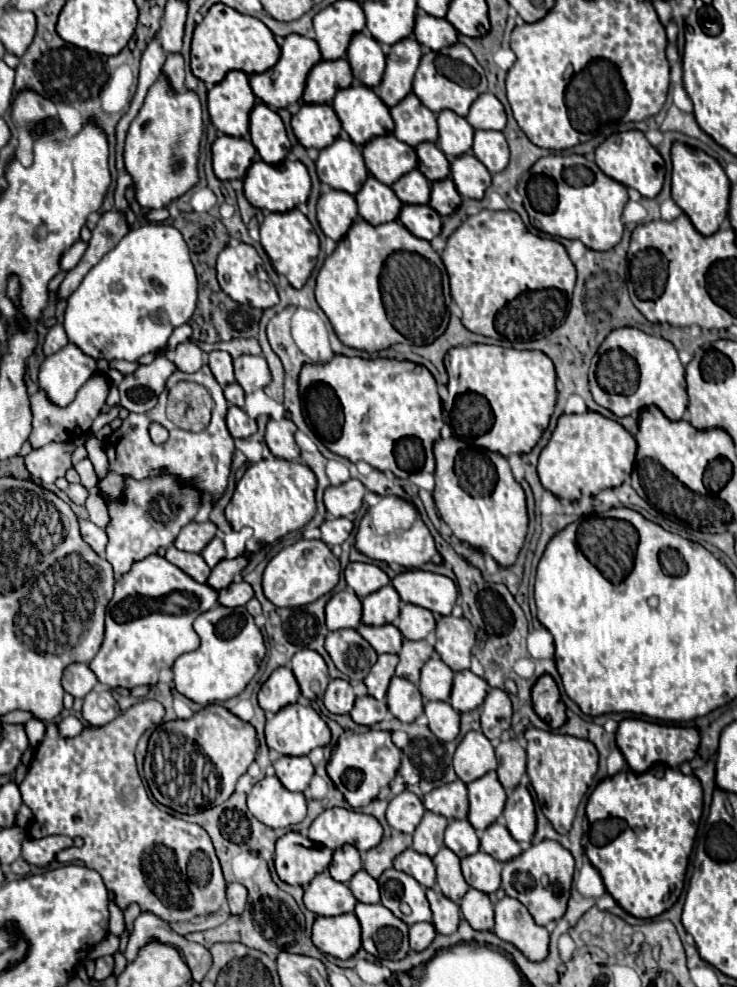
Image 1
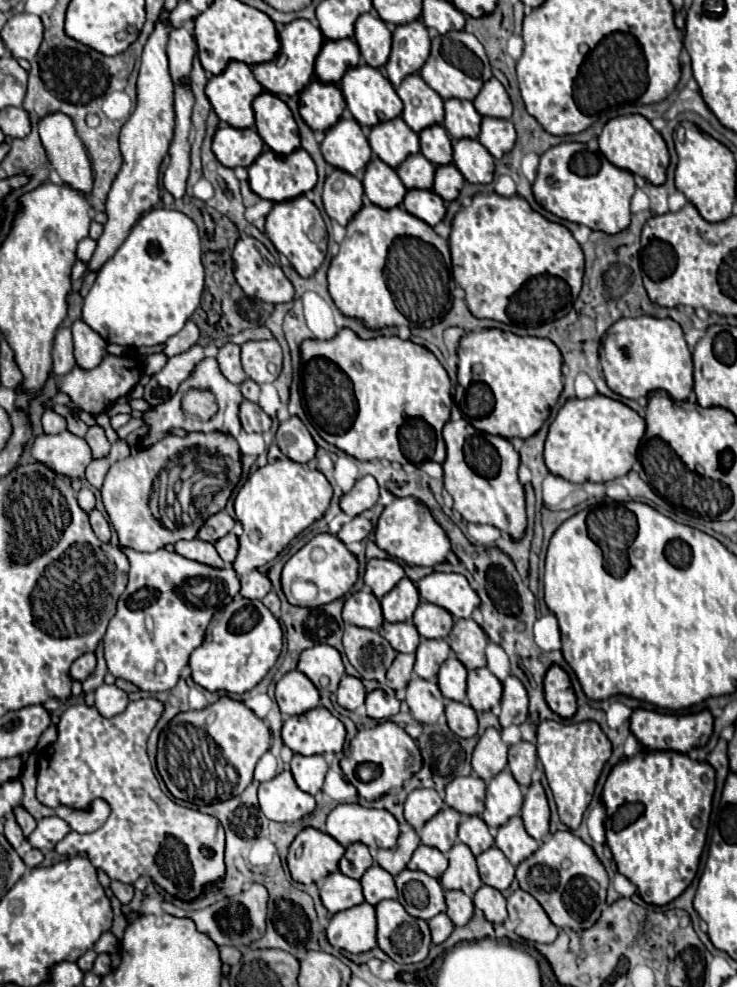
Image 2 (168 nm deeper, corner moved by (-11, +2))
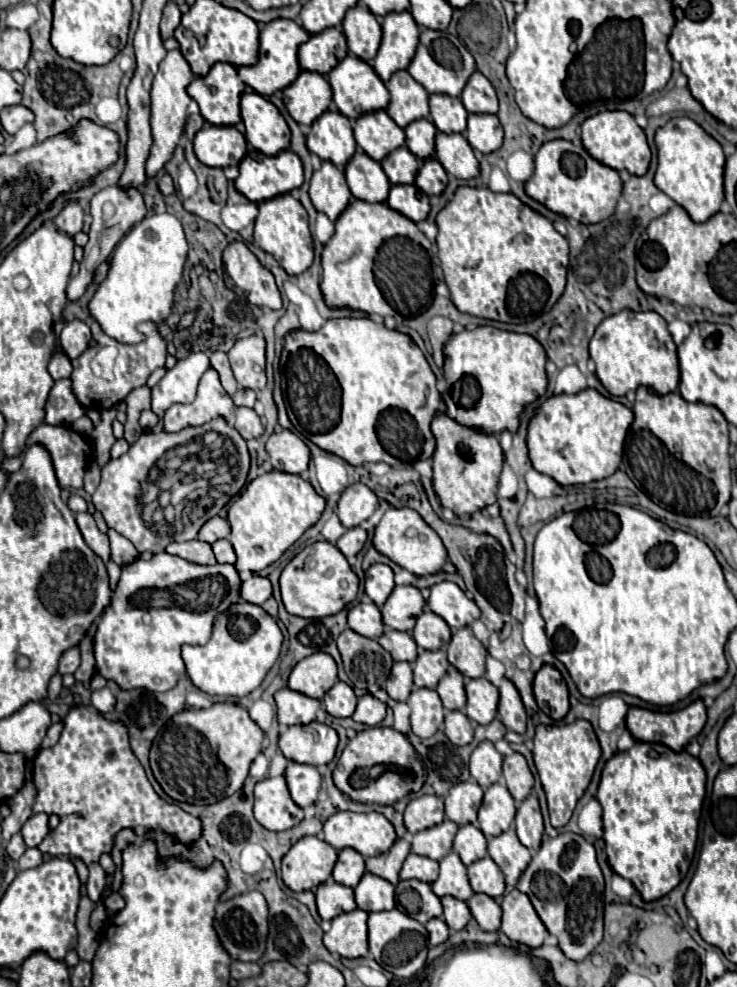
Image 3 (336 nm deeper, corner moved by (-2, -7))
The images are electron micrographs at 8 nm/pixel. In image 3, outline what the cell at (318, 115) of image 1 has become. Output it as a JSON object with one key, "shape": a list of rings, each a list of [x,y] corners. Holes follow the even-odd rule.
{"shape":[[[300,72],[296,82],[284,90],[284,104],[298,124],[310,126],[330,110],[332,88],[324,76],[316,76],[316,72]]]}

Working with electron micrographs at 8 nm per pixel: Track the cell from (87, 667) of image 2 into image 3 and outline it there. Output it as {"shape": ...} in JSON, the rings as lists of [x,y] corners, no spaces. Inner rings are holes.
{"shape":[[[70,648],[68,652],[64,652],[64,656],[60,658],[60,668],[58,672],[64,676],[64,674],[74,674],[80,666],[80,652],[78,648]]]}

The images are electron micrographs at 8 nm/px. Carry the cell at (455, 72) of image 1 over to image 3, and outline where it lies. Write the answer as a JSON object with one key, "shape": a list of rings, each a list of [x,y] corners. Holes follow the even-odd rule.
{"shape":[[[422,28],[420,44],[416,56],[408,66],[408,74],[418,84],[422,84],[428,94],[446,94],[458,98],[474,72],[476,72],[476,62],[460,38],[454,38],[448,32],[432,32]]]}

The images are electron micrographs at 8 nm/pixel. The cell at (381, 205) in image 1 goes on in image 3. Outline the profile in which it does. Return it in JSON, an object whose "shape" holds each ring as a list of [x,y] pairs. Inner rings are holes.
{"shape":[[[360,150],[346,164],[346,180],[352,196],[370,204],[386,202],[392,186],[388,184],[388,176],[384,176],[382,166]]]}

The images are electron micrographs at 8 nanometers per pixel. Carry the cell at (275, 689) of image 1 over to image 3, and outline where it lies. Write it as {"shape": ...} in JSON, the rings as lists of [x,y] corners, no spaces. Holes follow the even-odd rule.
{"shape":[[[282,688],[274,694],[278,706],[278,722],[292,726],[292,724],[310,724],[316,720],[316,712],[320,710],[320,702],[308,698],[300,692],[290,688]]]}

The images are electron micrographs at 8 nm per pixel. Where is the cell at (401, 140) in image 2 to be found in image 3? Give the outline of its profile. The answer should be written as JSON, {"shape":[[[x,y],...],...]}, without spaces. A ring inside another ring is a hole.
{"shape":[[[384,112],[364,114],[354,122],[354,138],[358,146],[376,162],[382,162],[392,150],[404,148],[404,130]]]}

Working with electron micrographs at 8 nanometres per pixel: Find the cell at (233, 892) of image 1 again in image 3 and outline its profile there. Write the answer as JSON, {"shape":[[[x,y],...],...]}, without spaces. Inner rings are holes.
{"shape":[[[254,890],[234,896],[226,902],[218,902],[214,916],[214,930],[218,934],[222,948],[230,954],[232,960],[256,962],[264,954],[264,944],[268,936],[268,906],[264,896]]]}

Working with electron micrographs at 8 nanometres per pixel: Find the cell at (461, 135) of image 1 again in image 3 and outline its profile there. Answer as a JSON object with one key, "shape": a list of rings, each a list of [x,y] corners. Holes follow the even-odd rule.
{"shape":[[[432,94],[430,96],[430,116],[434,126],[444,134],[464,134],[468,112],[462,106],[460,98]]]}

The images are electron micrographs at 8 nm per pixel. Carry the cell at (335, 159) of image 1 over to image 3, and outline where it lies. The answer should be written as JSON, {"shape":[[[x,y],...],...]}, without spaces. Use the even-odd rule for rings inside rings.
{"shape":[[[336,110],[324,112],[306,138],[306,146],[320,160],[328,160],[338,168],[344,168],[356,152],[356,140],[352,124]]]}

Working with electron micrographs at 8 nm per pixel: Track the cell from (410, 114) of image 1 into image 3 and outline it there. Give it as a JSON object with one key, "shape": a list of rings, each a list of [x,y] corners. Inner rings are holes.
{"shape":[[[406,70],[394,72],[386,88],[390,92],[386,112],[400,128],[406,128],[414,120],[430,118],[428,92]]]}

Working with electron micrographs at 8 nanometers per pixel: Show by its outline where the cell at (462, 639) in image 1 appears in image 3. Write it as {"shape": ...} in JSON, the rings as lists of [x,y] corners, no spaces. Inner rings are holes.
{"shape":[[[460,628],[452,634],[448,644],[448,662],[466,678],[480,678],[484,674],[486,648],[476,640],[470,628]]]}

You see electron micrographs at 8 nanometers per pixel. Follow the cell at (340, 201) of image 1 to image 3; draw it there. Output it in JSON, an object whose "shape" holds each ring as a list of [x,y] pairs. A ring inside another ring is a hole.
{"shape":[[[322,162],[322,168],[316,170],[310,180],[310,200],[314,208],[334,222],[346,210],[350,198],[352,194],[344,172],[334,164]]]}

